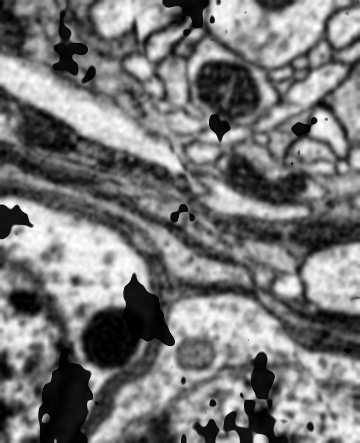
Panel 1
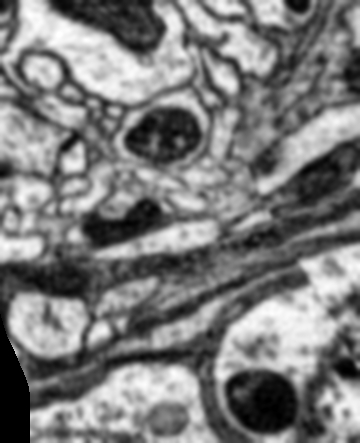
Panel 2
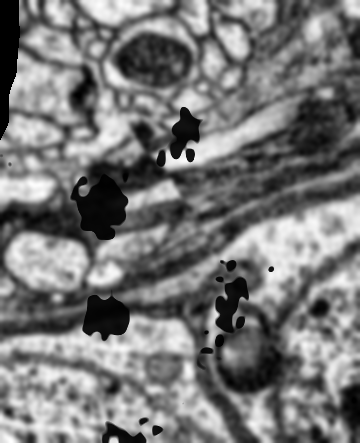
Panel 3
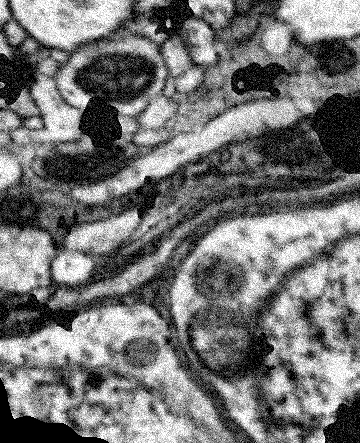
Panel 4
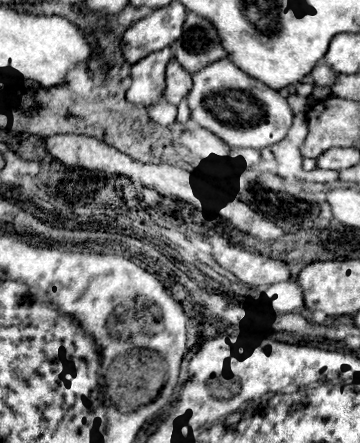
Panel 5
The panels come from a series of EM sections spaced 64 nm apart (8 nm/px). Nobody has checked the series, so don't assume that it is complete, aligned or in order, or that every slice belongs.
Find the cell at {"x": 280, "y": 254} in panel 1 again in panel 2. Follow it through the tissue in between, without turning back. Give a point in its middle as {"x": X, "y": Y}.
{"x": 121, "y": 297}

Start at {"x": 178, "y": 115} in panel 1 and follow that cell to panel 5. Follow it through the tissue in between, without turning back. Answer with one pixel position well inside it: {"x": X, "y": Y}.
{"x": 203, "y": 144}

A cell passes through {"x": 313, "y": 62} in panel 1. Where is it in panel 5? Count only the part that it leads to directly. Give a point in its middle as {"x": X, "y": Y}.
{"x": 324, "y": 76}

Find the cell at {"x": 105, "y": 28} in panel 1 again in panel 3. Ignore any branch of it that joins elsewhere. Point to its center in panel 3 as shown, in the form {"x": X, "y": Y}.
{"x": 239, "y": 1}

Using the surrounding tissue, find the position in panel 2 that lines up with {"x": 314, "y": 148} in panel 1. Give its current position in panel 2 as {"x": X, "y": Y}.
{"x": 78, "y": 184}

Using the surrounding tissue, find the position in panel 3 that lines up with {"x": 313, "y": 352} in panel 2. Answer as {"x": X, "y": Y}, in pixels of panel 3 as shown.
{"x": 293, "y": 289}

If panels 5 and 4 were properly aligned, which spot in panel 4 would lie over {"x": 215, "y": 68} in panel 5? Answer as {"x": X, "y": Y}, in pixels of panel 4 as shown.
{"x": 131, "y": 41}

